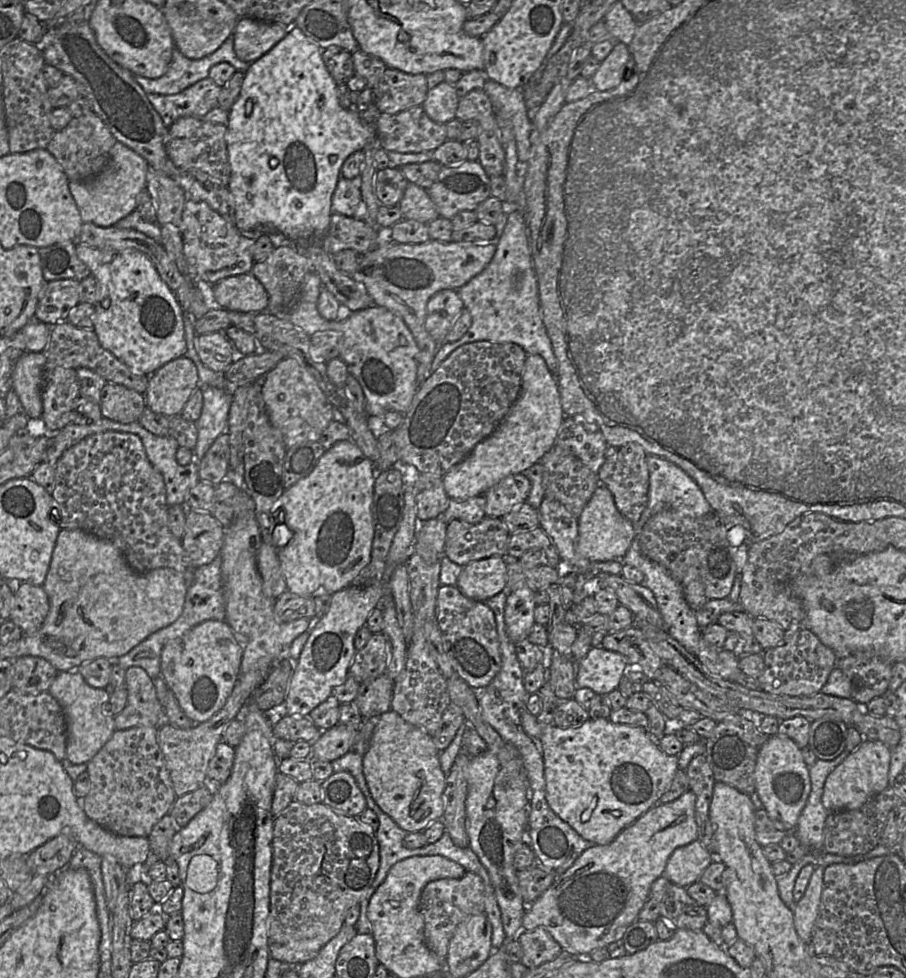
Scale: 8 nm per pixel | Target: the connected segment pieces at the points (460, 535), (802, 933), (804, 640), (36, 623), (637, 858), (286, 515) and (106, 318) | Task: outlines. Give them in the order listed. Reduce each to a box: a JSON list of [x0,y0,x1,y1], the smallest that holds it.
[[444,516,511,566],[794,865,825,943],[757,622,836,696],[10,583,50,635],[522,790,698,958],[275,440,377,596],[76,243,187,376]]

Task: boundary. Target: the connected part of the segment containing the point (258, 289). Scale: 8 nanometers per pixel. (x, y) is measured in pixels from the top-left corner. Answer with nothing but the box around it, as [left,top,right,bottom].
[211,273,269,312]

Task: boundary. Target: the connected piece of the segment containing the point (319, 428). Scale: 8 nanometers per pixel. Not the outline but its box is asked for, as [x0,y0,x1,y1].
[262,357,333,448]

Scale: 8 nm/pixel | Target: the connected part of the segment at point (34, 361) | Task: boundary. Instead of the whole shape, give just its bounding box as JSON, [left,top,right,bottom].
[12,352,48,419]

